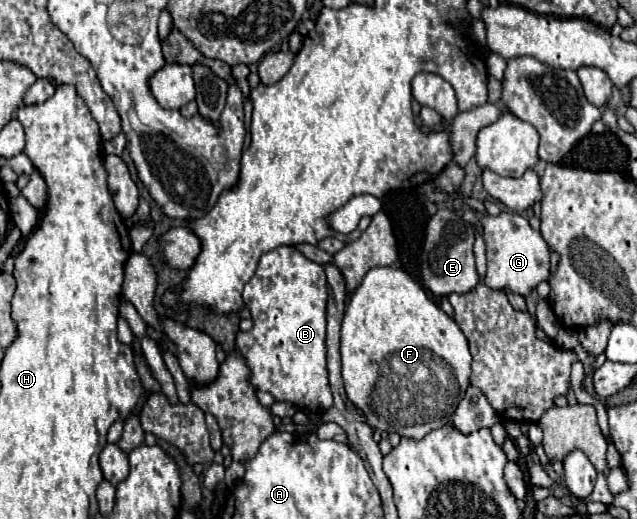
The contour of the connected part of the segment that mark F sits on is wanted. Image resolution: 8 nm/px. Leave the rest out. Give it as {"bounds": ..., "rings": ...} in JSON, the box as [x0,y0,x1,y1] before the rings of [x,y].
{"bounds":[342,268,470,440],"rings":[[[372,268],[344,314],[342,322],[342,378],[346,398],[362,410],[368,426],[382,432],[396,432],[420,440],[430,430],[442,428],[454,416],[470,384],[470,350],[468,340],[458,324],[446,316],[424,292],[424,288],[402,268]]]}

